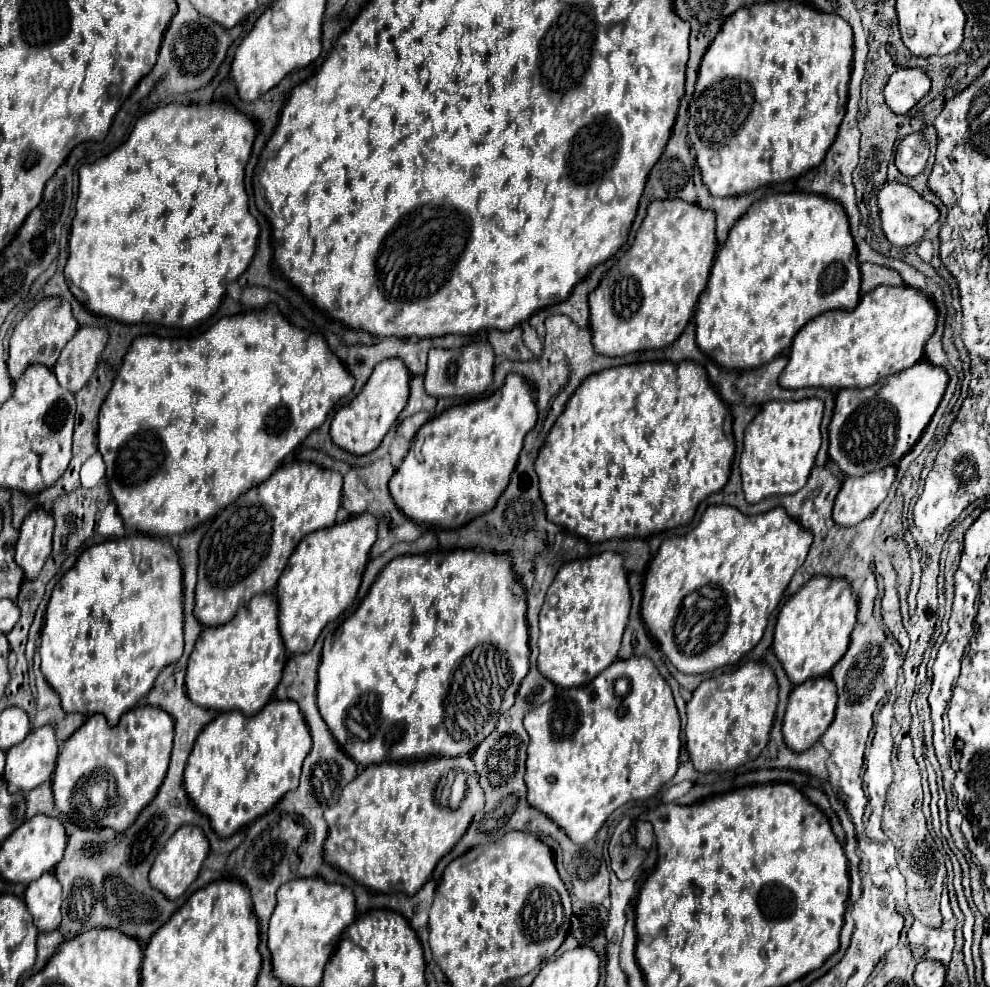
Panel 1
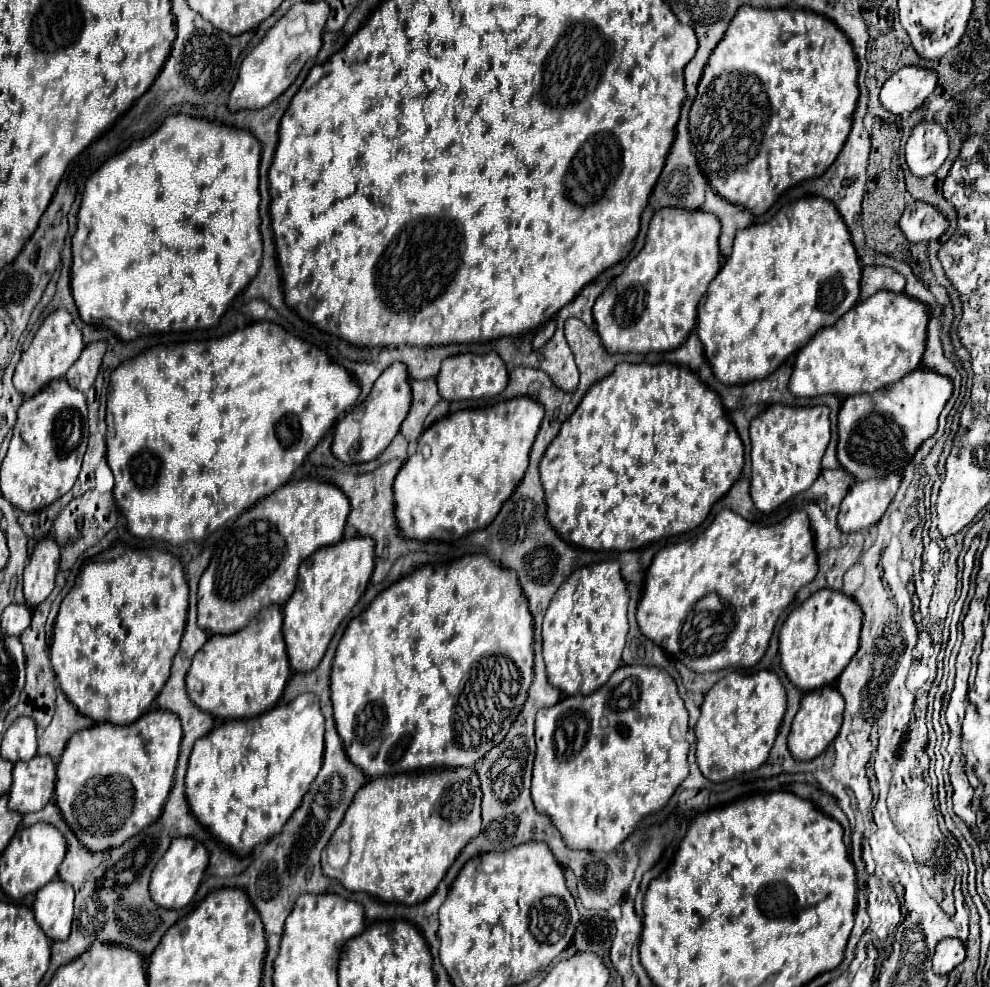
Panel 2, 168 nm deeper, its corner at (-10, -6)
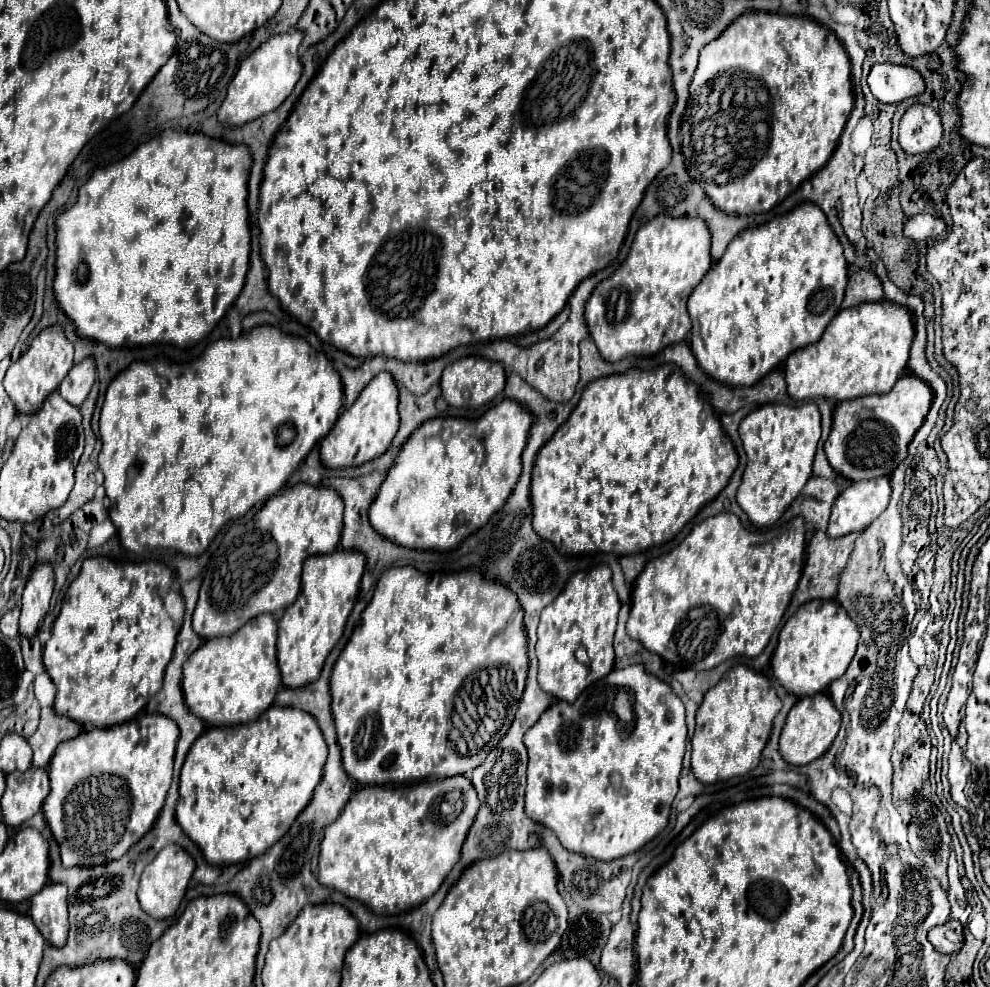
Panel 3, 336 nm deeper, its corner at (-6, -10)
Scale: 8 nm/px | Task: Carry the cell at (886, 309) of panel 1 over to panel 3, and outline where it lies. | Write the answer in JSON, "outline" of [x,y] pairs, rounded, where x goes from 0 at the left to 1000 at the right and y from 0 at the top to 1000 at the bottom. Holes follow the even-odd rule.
{"outline":[[[888,304],[849,314],[837,326],[827,351],[807,355],[807,359],[795,363],[795,397],[801,405],[831,401],[845,407],[878,399],[896,399],[916,373],[922,340],[922,320],[914,310]]]}

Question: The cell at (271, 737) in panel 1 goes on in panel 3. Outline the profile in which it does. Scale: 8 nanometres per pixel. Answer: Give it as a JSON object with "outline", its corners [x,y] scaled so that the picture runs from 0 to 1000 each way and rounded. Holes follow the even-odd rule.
{"outline":[[[274,715],[254,736],[211,738],[193,756],[181,790],[179,833],[185,843],[205,861],[207,871],[217,877],[247,875],[274,859],[310,817],[324,790],[330,770],[330,754],[320,727],[302,717]]]}

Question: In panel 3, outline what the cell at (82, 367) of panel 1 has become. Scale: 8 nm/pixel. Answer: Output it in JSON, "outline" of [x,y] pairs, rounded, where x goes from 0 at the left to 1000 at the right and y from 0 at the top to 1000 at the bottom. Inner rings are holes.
{"outline":[[[90,361],[70,375],[68,383],[60,391],[60,397],[68,407],[80,411],[88,403],[94,387],[96,387],[96,363]]]}

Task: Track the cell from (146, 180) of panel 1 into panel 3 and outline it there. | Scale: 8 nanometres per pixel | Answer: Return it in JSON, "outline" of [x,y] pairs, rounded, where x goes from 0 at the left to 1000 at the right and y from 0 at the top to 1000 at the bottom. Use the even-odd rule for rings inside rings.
{"outline":[[[181,128],[167,132],[163,138],[142,146],[136,154],[126,160],[99,170],[94,178],[80,190],[80,201],[74,211],[58,219],[58,278],[56,278],[56,302],[60,312],[76,326],[78,336],[84,342],[104,347],[112,353],[122,353],[128,349],[157,349],[173,347],[187,353],[193,347],[199,347],[217,332],[235,310],[241,300],[249,274],[252,274],[252,255],[254,255],[254,237],[252,237],[252,215],[249,215],[249,184],[254,176],[254,152],[249,148],[231,148],[205,136],[191,136]]]}

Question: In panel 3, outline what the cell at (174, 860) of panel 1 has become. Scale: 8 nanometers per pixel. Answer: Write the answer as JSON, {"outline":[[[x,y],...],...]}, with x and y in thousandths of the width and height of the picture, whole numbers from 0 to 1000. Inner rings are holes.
{"outline":[[[171,855],[167,857],[159,867],[157,871],[144,881],[144,888],[142,888],[142,898],[140,898],[140,916],[142,920],[155,928],[155,930],[171,930],[179,924],[187,904],[189,904],[189,898],[191,898],[191,892],[197,883],[197,871],[191,867],[191,863],[187,859],[183,859],[181,855]]]}

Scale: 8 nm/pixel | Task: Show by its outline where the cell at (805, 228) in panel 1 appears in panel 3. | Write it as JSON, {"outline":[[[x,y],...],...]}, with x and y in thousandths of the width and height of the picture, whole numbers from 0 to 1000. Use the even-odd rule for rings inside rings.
{"outline":[[[813,205],[813,209],[801,213],[797,219],[751,233],[751,237],[734,249],[730,261],[722,265],[694,306],[694,316],[700,326],[698,355],[706,371],[730,389],[761,391],[803,355],[827,347],[854,302],[858,286],[856,274],[847,241],[837,229],[831,213],[819,205]]]}

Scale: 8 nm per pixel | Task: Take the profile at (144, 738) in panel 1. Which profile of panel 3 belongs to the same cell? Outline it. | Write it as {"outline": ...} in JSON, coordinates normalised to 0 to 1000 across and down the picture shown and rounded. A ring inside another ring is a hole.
{"outline":[[[140,723],[136,725],[132,732],[126,732],[124,736],[114,736],[114,738],[96,738],[96,740],[88,740],[84,744],[80,744],[80,748],[74,748],[72,752],[64,752],[64,756],[60,756],[60,760],[56,760],[56,768],[52,768],[52,776],[49,776],[49,790],[52,790],[52,802],[43,815],[43,825],[45,831],[56,847],[56,851],[62,857],[62,871],[64,877],[100,877],[106,873],[112,873],[116,869],[122,869],[136,853],[140,853],[144,849],[144,845],[155,837],[157,829],[161,827],[169,800],[173,796],[173,782],[175,782],[175,766],[177,766],[177,756],[181,750],[181,738],[177,736],[177,732],[165,723]]]}

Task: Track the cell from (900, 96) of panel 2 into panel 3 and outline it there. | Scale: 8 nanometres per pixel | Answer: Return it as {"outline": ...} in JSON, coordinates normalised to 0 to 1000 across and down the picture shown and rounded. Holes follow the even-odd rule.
{"outline":[[[884,65],[878,73],[880,95],[892,105],[910,105],[916,99],[926,99],[934,93],[934,81],[924,69],[906,65]]]}

